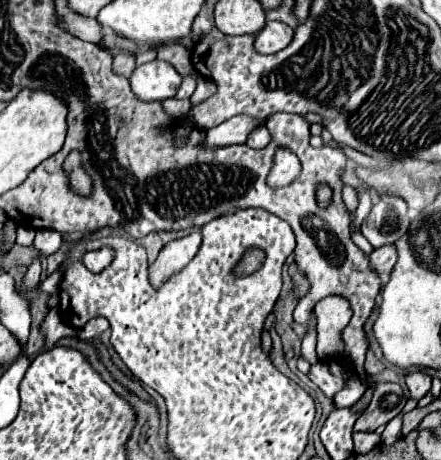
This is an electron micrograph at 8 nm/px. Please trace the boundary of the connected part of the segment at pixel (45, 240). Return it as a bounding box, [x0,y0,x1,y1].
[34,229,63,256]

